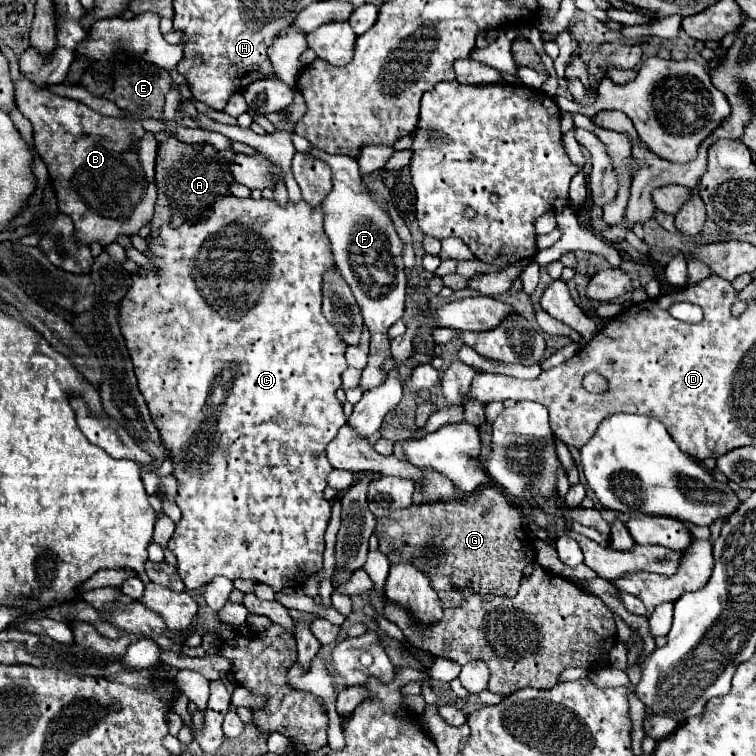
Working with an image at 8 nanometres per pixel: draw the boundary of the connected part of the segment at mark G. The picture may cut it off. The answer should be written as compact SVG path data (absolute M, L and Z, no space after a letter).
M487 486L473 494L453 498L445 504L419 504L409 506L405 510L393 512L389 518L377 518L377 536L379 536L379 550L387 556L391 564L409 562L417 566L417 570L425 572L431 580L433 590L437 592L443 608L459 608L463 600L471 594L493 594L493 596L515 596L521 584L523 568L535 562L535 552L523 534L523 514L517 506L509 504L507 498Z

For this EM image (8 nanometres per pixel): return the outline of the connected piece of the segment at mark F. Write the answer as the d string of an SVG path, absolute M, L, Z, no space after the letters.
M311 147L315 157L327 162L333 172L333 190L321 202L325 212L325 234L331 240L331 250L339 272L349 284L365 320L365 326L371 332L371 354L369 364L363 370L361 386L371 390L385 380L383 362L389 360L389 338L387 330L403 316L405 298L407 298L407 276L403 266L403 240L399 238L391 216L381 208L377 198L367 190L359 172L357 160L345 155L327 154Z

